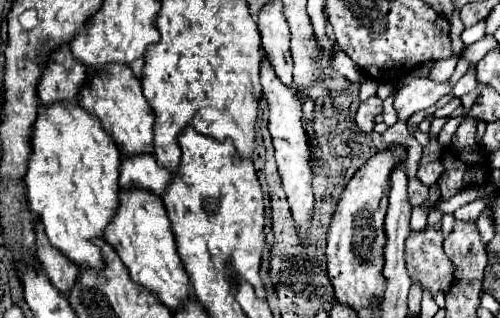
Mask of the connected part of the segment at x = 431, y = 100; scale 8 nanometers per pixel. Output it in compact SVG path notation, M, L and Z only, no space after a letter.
M413 75L403 79L395 95L395 111L401 121L407 121L413 113L421 109L429 109L435 105L445 93L449 93L449 83L435 83L431 79L417 79Z

